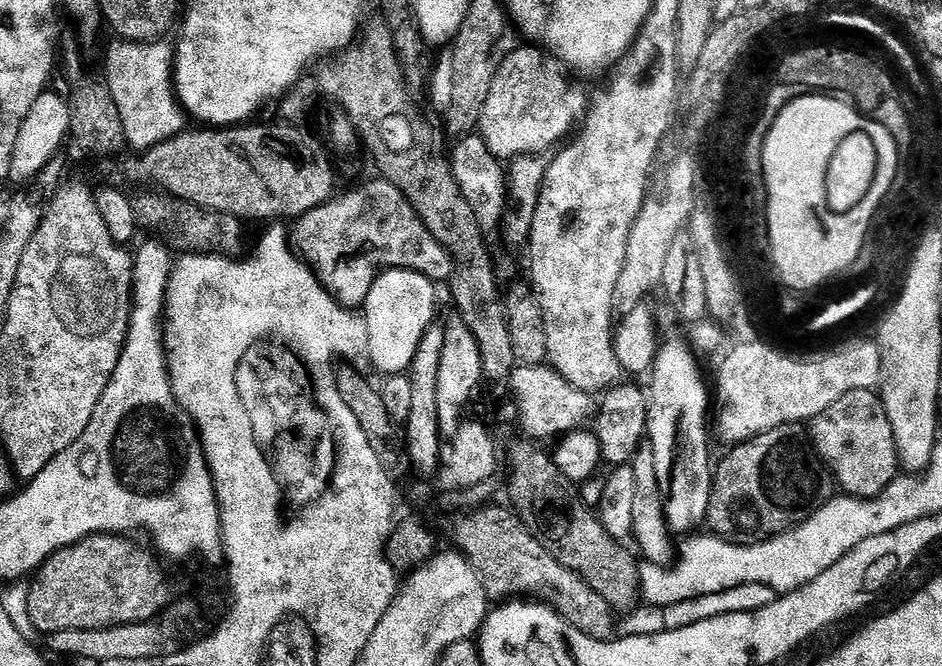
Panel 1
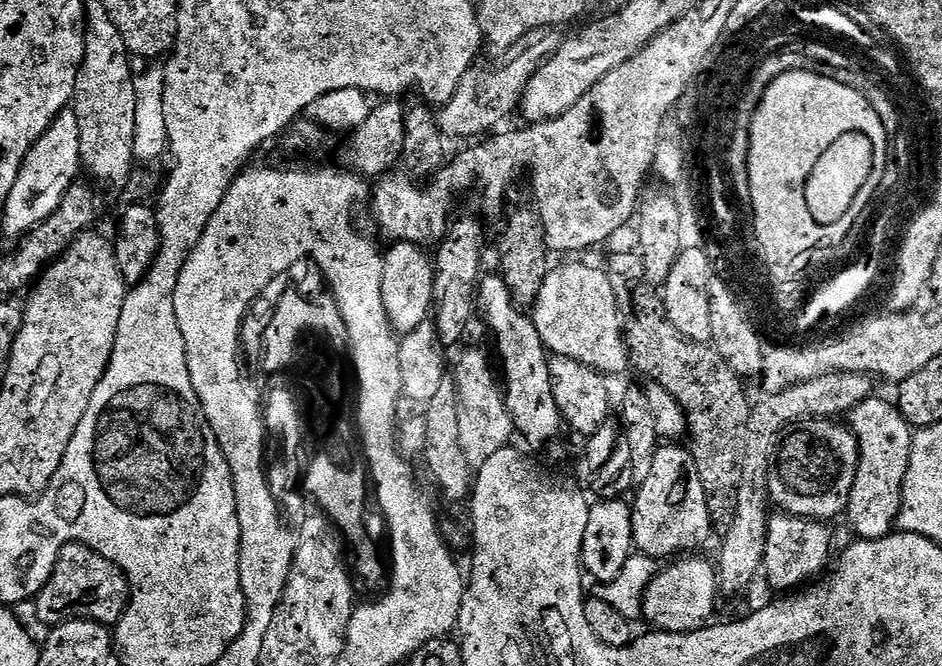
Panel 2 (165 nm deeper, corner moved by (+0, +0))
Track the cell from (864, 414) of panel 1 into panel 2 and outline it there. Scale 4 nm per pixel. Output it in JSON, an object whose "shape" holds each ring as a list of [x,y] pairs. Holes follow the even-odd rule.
{"shape":[[[869,398],[862,401],[850,413],[850,419],[852,419],[850,427],[856,436],[856,445],[860,451],[860,461],[856,467],[854,486],[850,490],[846,521],[848,520],[849,526],[857,532],[855,535],[861,540],[881,540],[883,536],[893,535],[896,528],[896,516],[900,513],[906,470],[910,466],[912,437],[914,435],[912,425],[906,422],[906,418],[893,401],[891,404],[888,400],[876,399]]]}

